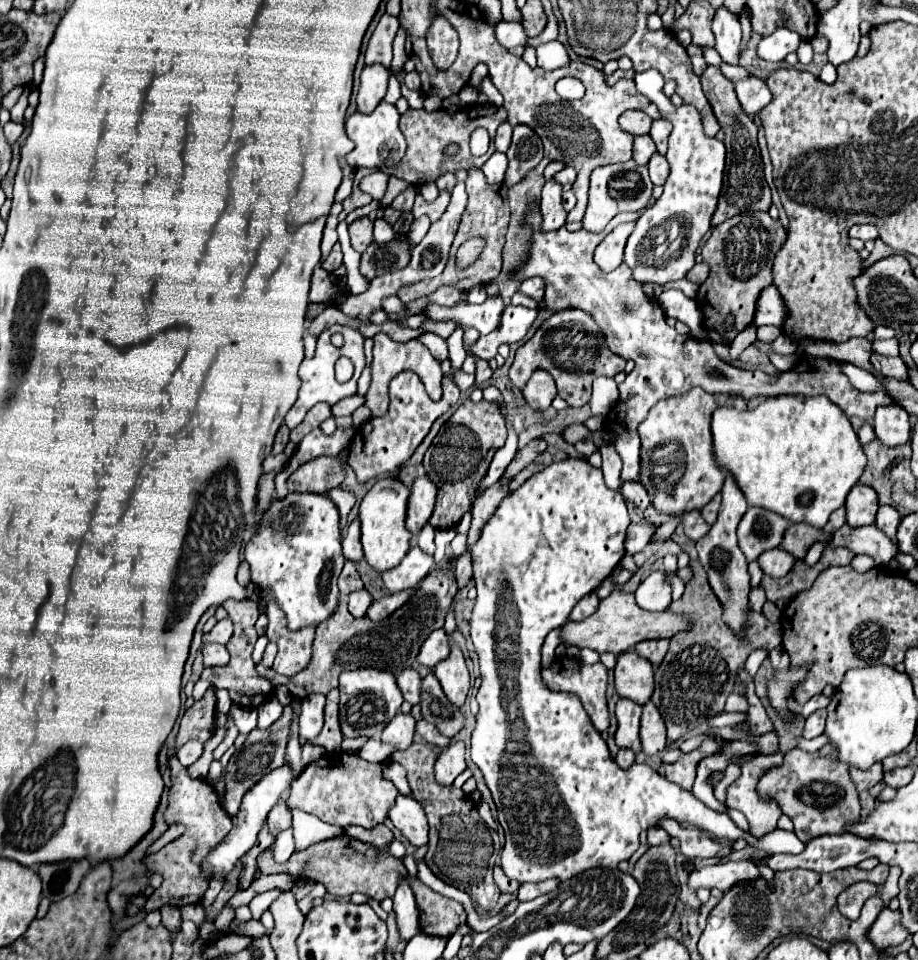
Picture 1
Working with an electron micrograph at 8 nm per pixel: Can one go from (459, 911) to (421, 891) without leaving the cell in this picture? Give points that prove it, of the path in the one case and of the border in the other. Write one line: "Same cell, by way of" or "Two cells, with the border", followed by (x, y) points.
Same cell, by way of (441, 902)

